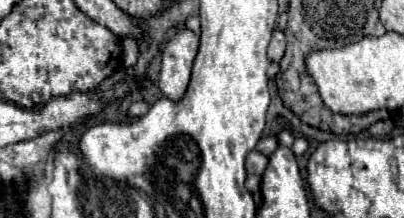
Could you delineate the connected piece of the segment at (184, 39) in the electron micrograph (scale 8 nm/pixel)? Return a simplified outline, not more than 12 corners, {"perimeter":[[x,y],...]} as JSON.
{"perimeter":[[179,28],[163,46],[159,88],[179,100],[199,36]]}

